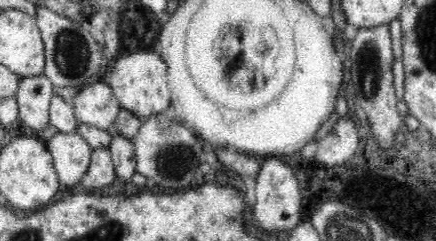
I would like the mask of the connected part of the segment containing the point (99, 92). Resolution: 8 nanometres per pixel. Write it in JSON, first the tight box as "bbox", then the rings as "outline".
{"bbox":[73,81,122,130],"outline":[[[99,81],[79,89],[73,98],[74,115],[81,124],[111,130],[122,109],[111,87]]]}

